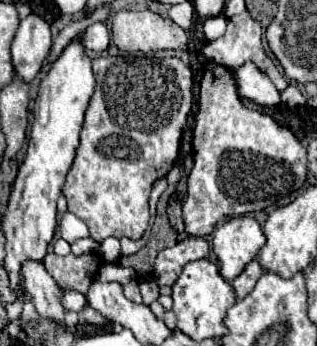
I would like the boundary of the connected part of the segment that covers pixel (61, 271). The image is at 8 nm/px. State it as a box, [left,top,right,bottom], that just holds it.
[43,252,101,294]

